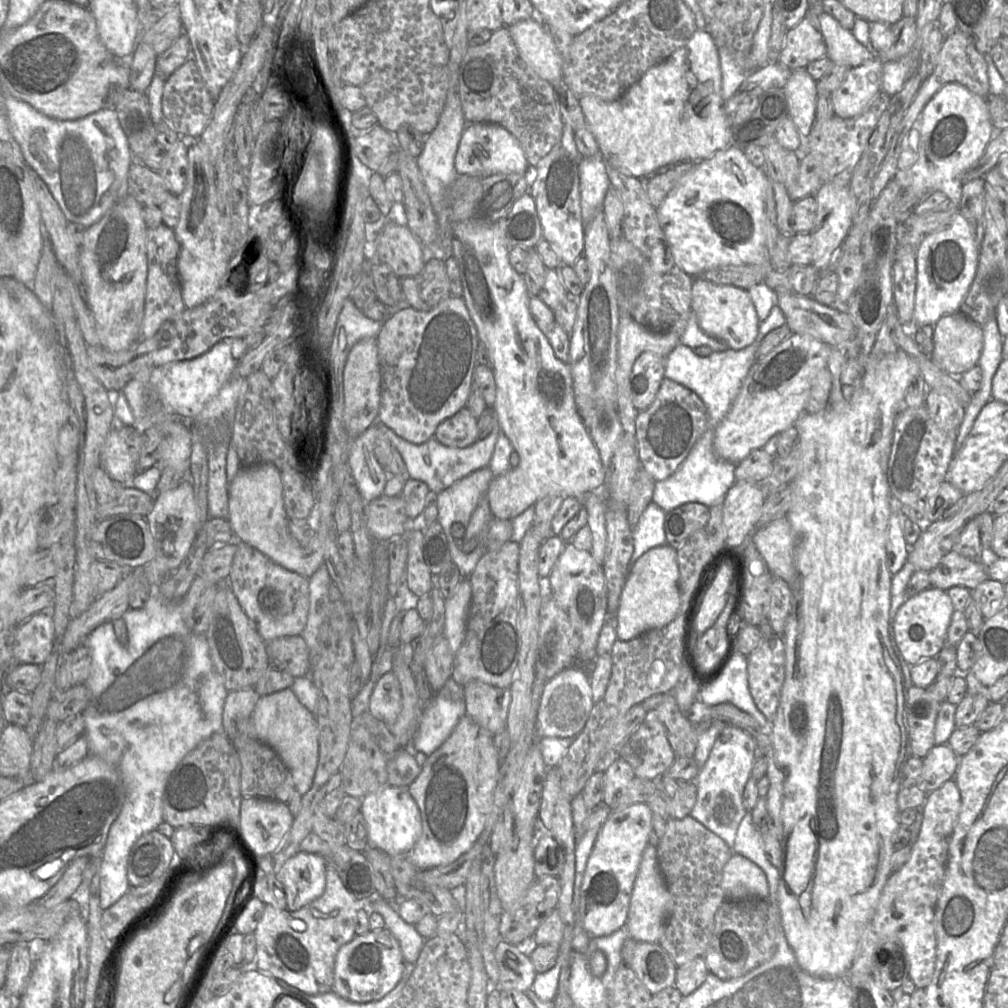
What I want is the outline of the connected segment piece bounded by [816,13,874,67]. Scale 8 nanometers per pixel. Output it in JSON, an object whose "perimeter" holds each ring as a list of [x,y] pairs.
{"perimeter":[[[821,13],[816,17],[816,24],[823,34],[827,47],[827,55],[834,63],[854,67],[874,56],[874,52],[871,50],[870,46],[858,42],[852,32],[843,28],[831,15]]]}

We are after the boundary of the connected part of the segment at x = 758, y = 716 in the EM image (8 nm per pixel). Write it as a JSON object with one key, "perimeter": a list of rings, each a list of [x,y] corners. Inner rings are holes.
{"perimeter":[[[736,651],[721,676],[697,694],[697,700],[709,707],[731,703],[751,715],[759,725],[771,730],[770,722],[758,709],[752,697],[748,680],[748,658]]]}

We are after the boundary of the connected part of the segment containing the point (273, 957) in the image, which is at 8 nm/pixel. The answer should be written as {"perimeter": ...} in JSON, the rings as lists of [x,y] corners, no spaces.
{"perimeter":[[[326,867],[326,887],[323,894],[297,911],[280,910],[265,905],[254,936],[255,965],[258,971],[286,981],[305,994],[332,991],[334,966],[338,950],[356,936],[356,917],[361,904],[345,888],[337,870]]]}

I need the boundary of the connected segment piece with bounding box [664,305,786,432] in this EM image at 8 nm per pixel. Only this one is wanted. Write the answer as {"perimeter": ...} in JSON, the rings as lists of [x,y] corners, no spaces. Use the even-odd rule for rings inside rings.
{"perimeter":[[[775,305],[768,317],[760,322],[758,334],[754,342],[741,350],[732,350],[729,348],[721,352],[712,352],[706,357],[699,357],[694,353],[693,349],[679,343],[665,358],[665,378],[690,389],[704,402],[708,412],[706,432],[708,432],[710,427],[717,428],[730,410],[743,380],[757,360],[757,350],[763,338],[785,323],[786,319],[782,310],[779,306]]]}

